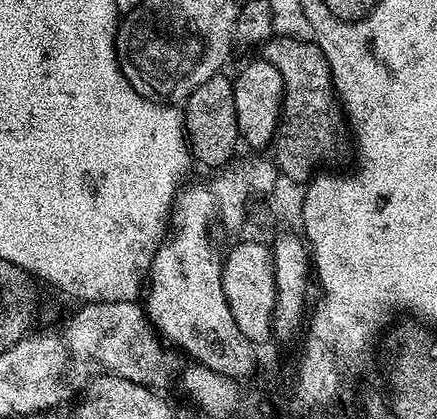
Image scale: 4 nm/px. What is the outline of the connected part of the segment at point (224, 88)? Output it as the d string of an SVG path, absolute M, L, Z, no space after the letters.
M221 74L202 82L202 86L198 86L198 90L194 90L194 94L190 94L182 104L188 151L197 165L205 164L211 170L219 170L231 164L237 155L236 144L241 143L238 114L234 110L232 80L226 76Z

